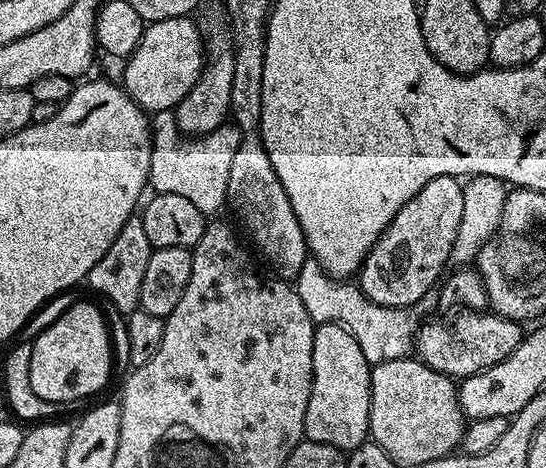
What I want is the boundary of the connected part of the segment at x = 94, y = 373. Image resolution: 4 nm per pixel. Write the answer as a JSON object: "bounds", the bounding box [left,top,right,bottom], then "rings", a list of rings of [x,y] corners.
{"bounds":[27,301,111,403],"rings":[[[91,301],[69,306],[52,325],[45,326],[36,335],[30,346],[27,382],[46,401],[62,403],[91,397],[101,392],[111,377],[111,337],[107,334],[107,321]]]}

